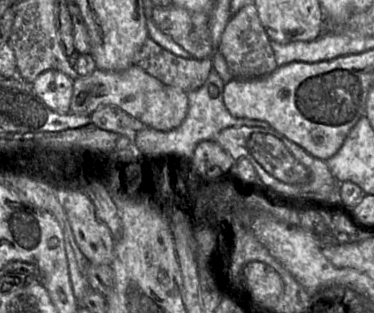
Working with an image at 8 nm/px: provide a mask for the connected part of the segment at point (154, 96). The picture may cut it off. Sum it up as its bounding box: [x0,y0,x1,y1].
[70,65,188,131]

